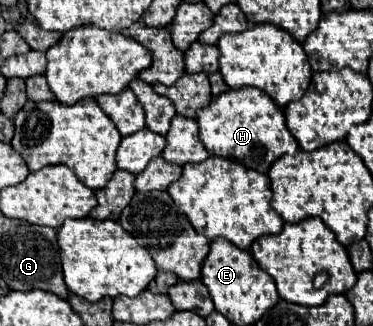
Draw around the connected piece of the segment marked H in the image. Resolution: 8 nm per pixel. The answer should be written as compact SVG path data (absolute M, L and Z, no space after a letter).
M239 88L215 96L207 108L197 112L197 124L199 138L211 154L239 160L243 166L263 174L269 172L279 156L299 150L297 140L287 132L283 110L259 88Z

